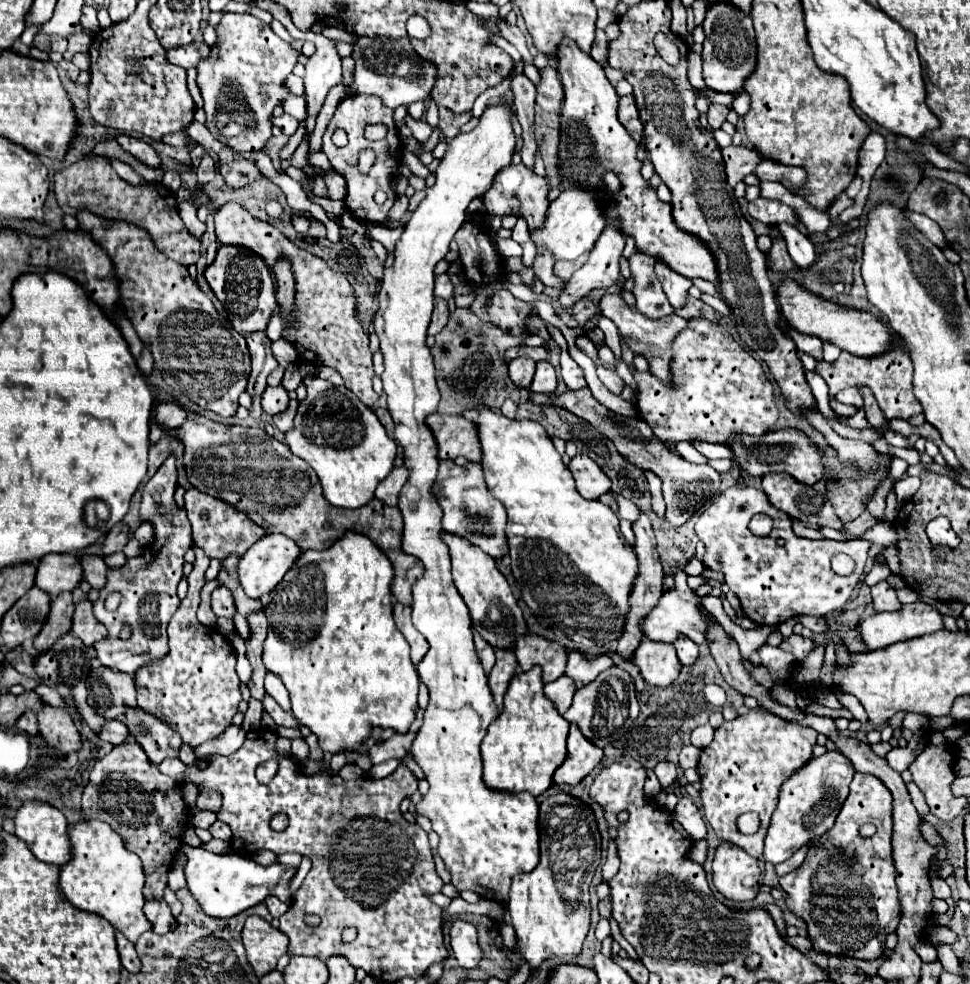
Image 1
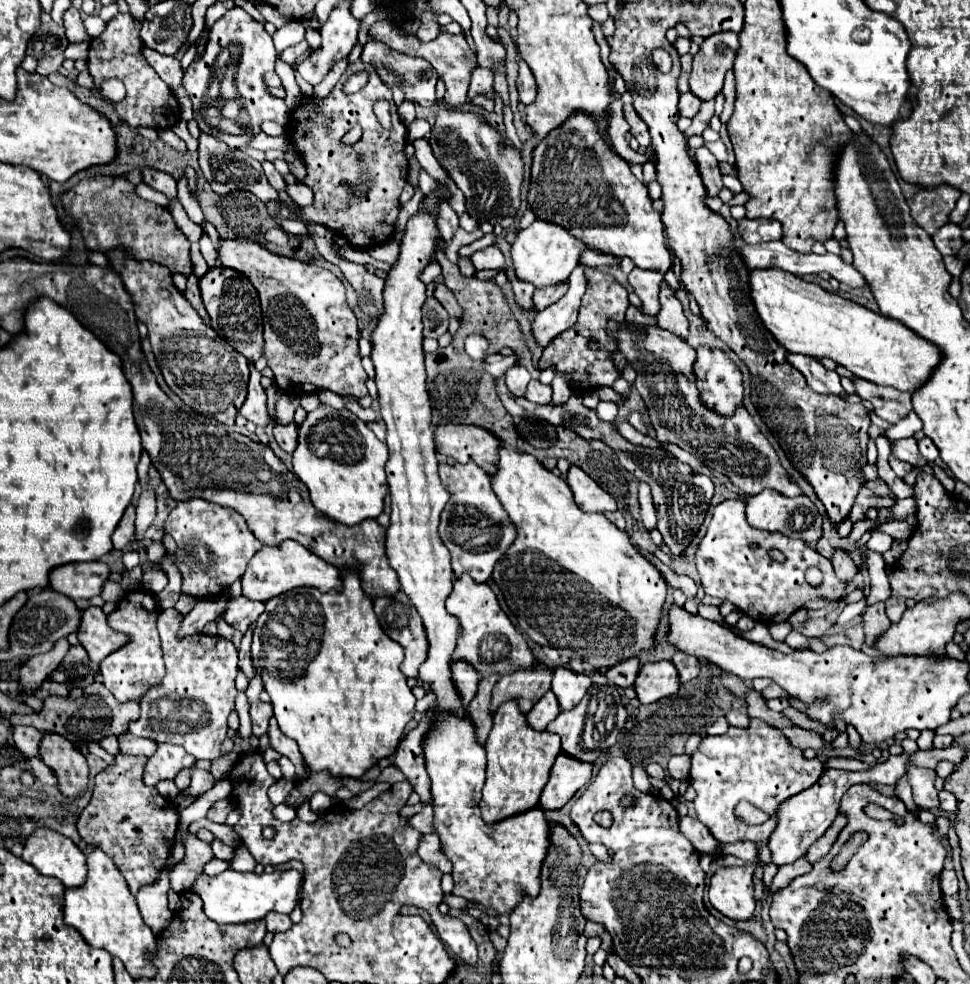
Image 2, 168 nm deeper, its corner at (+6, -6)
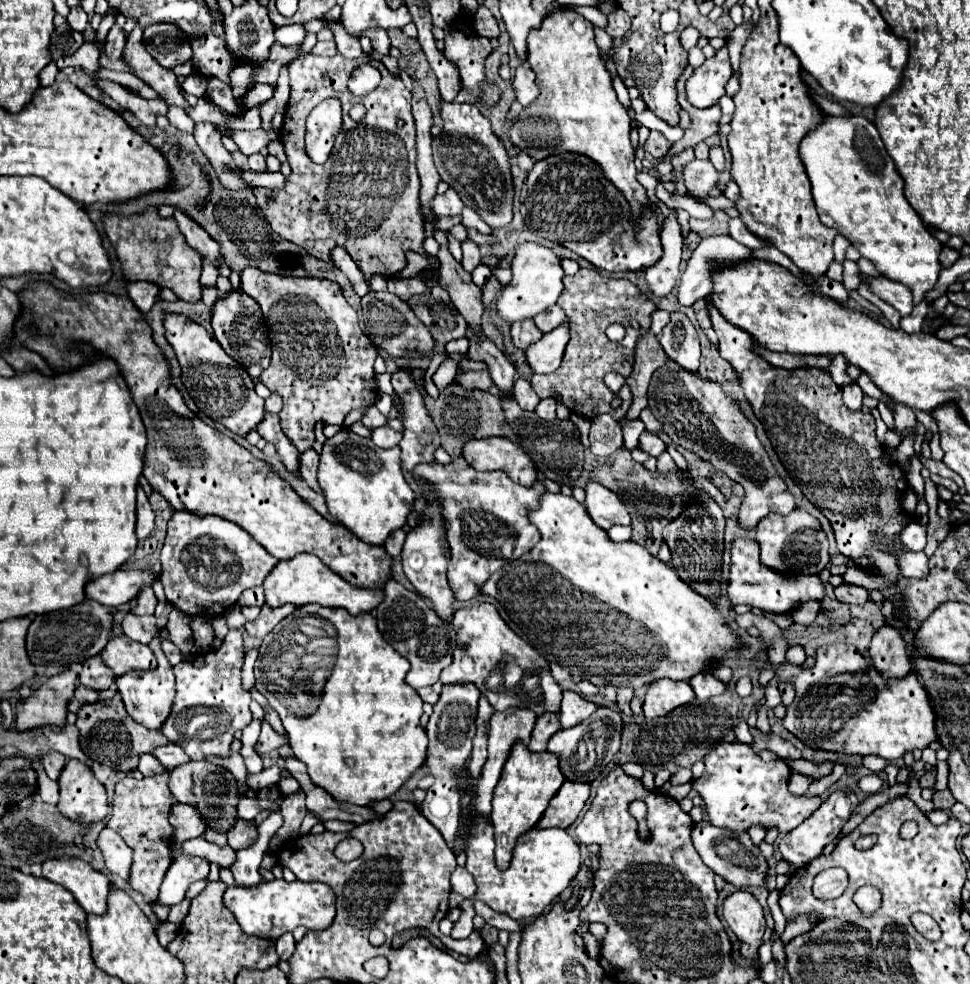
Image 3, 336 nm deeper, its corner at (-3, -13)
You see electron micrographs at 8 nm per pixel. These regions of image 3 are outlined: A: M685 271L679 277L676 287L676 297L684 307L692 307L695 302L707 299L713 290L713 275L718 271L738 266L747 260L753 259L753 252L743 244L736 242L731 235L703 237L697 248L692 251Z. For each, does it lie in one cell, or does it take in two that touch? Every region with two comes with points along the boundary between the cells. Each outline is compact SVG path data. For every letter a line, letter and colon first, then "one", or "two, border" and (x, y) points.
A: one

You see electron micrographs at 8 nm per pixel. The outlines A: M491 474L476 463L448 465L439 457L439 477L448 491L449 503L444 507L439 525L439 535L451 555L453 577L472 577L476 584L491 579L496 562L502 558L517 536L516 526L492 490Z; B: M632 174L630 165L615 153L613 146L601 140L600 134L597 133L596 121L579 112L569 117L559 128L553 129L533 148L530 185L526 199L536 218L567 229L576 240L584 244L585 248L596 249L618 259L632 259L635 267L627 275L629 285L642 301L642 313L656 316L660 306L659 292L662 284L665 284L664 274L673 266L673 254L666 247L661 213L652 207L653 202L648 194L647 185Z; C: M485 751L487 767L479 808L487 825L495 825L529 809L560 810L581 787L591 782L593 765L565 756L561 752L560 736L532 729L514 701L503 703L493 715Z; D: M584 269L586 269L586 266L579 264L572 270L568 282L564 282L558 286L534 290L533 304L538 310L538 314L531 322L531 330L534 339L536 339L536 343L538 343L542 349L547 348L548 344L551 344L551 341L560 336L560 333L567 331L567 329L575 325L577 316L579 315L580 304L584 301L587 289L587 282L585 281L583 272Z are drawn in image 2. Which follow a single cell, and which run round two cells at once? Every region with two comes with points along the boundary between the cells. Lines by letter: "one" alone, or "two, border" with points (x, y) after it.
A: one
B: two, border (635, 267), (657, 269), (663, 274)
C: two, border (560, 751), (549, 770), (548, 779), (537, 800), (537, 807)
D: two, border (567, 282), (567, 290), (562, 296), (538, 312)

